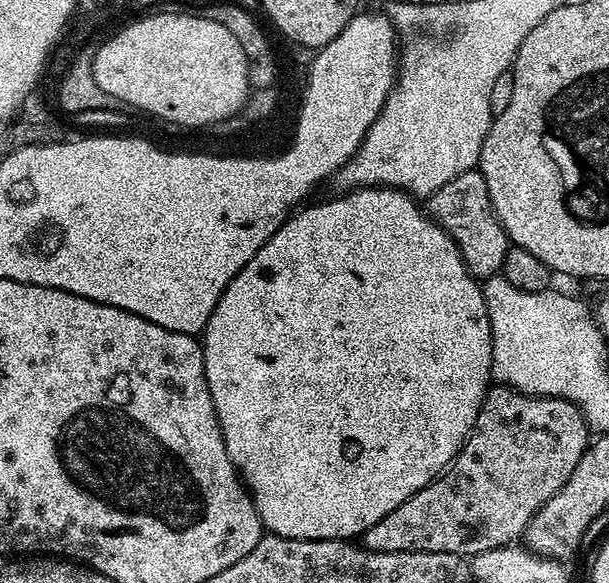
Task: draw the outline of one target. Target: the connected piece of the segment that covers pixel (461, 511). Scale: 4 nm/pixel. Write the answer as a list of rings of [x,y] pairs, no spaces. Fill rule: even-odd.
[[[492,386],[487,389],[483,405],[477,414],[474,432],[463,443],[463,449],[456,454],[451,467],[429,486],[425,486],[417,494],[413,494],[413,498],[401,502],[401,506],[397,506],[397,510],[385,514],[385,518],[381,518],[381,522],[369,526],[369,530],[365,530],[361,537],[362,547],[371,552],[448,552],[470,558],[494,548],[514,545],[526,532],[529,522],[537,514],[537,510],[541,510],[541,506],[545,506],[545,502],[549,502],[549,498],[553,498],[553,494],[557,494],[557,490],[561,490],[561,486],[565,486],[565,482],[573,474],[577,462],[581,462],[588,443],[589,429],[577,405],[570,404],[568,400],[558,400],[556,396],[526,396],[525,393],[516,392],[513,388]]]

